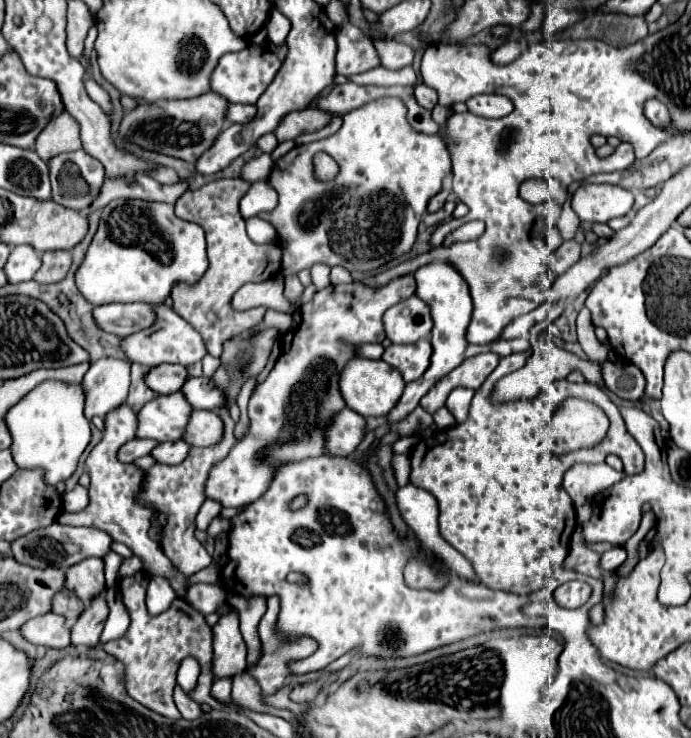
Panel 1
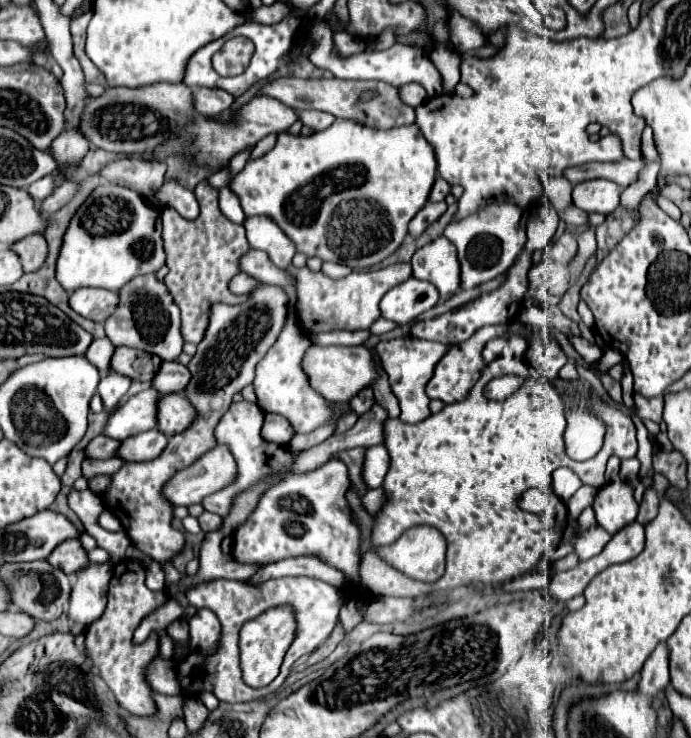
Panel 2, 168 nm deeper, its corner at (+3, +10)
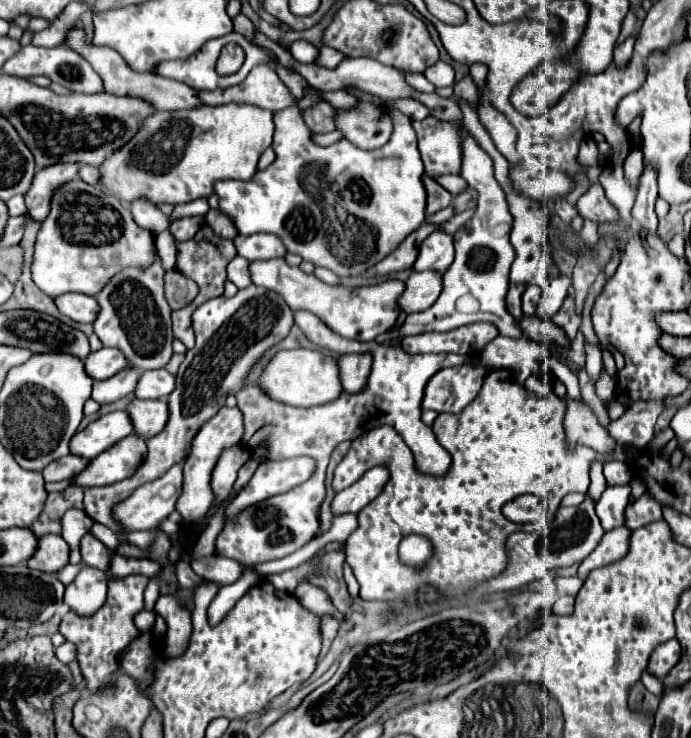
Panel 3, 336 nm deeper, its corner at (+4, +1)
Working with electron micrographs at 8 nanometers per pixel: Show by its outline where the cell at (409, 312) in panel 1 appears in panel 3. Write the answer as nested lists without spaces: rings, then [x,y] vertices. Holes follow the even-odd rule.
[[[411,272],[403,294],[397,298],[397,308],[405,314],[423,312],[433,306],[435,298],[441,294],[441,274],[437,272]]]

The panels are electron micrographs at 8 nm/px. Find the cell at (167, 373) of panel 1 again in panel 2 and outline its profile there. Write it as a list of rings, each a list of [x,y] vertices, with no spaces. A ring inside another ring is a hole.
[[[116,347],[114,357],[110,359],[110,369],[126,375],[134,381],[150,381],[154,373],[158,371],[162,359],[160,357],[150,357],[146,351],[130,349],[130,347]]]

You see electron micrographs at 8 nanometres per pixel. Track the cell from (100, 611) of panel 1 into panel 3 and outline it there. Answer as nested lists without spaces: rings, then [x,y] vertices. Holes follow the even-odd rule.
[[[83,566],[77,578],[65,588],[65,604],[77,616],[93,616],[107,600],[107,574]]]

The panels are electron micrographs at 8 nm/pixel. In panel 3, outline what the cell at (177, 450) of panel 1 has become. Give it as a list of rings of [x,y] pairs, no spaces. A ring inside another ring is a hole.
[[[133,434],[125,438],[125,442],[117,442],[117,446],[111,446],[105,450],[105,454],[99,454],[95,460],[91,460],[89,466],[79,476],[75,476],[75,484],[89,488],[125,480],[135,474],[145,456],[147,442]]]

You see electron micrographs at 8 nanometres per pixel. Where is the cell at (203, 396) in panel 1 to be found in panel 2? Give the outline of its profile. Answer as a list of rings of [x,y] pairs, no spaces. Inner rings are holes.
[[[162,361],[158,373],[152,379],[152,387],[158,389],[158,393],[176,393],[182,391],[190,381],[190,371],[180,365],[178,361]]]

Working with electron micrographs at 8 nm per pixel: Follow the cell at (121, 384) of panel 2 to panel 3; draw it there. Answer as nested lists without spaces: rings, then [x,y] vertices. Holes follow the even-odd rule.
[[[127,368],[123,370],[121,374],[115,374],[113,378],[109,380],[103,380],[103,382],[95,382],[93,384],[93,394],[91,398],[99,404],[111,404],[111,402],[117,402],[121,398],[125,398],[127,394],[135,392],[137,388],[137,382],[141,378],[141,370],[137,368]]]

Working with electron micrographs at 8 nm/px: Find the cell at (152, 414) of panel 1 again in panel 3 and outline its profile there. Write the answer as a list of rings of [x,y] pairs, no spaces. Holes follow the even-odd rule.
[[[111,412],[91,422],[83,432],[77,432],[73,436],[71,454],[91,460],[131,434],[135,434],[131,416],[127,412]]]

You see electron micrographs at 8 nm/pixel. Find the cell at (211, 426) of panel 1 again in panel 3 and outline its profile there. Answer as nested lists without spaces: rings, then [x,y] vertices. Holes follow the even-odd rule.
[[[133,400],[127,408],[133,424],[137,426],[137,434],[145,440],[163,432],[169,420],[169,406],[165,400]]]

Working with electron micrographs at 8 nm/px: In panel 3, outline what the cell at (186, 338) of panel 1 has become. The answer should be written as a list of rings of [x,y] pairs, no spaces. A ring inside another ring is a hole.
[[[157,258],[157,262],[149,270],[137,270],[137,268],[125,268],[125,270],[121,270],[121,274],[117,274],[117,278],[111,278],[111,282],[97,296],[97,300],[101,304],[101,314],[93,322],[95,334],[99,336],[99,340],[103,342],[103,346],[107,346],[107,348],[119,348],[125,354],[125,358],[129,360],[129,364],[135,366],[135,368],[139,368],[139,370],[165,368],[167,362],[173,356],[171,308],[169,308],[169,304],[165,300],[165,294],[163,294],[163,276],[165,276],[165,272],[163,272],[161,262]]]

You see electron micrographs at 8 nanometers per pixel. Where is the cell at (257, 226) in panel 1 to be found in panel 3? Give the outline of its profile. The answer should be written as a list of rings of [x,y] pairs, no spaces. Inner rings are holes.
[[[239,234],[233,242],[237,246],[237,254],[251,262],[285,258],[285,254],[287,254],[281,238],[277,238],[273,234],[251,234],[251,236]]]

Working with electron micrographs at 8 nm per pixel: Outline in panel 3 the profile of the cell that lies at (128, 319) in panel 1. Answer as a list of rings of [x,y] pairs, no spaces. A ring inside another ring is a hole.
[[[63,294],[61,298],[55,298],[57,308],[61,314],[69,316],[73,322],[81,324],[91,324],[97,320],[101,306],[97,304],[97,298],[87,296],[87,294]]]

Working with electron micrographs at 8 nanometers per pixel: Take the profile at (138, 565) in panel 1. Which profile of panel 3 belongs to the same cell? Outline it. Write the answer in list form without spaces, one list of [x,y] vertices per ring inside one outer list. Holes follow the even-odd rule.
[[[79,562],[79,564],[67,564],[63,570],[59,570],[59,580],[67,586],[67,584],[71,584],[73,582],[73,578],[75,578],[75,574],[79,574],[79,570],[83,568],[83,562]]]

